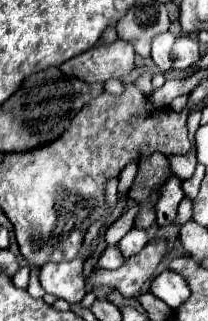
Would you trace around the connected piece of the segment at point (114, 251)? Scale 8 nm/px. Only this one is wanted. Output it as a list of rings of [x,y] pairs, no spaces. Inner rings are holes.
[[[113,244],[113,246],[109,246],[109,248],[103,252],[103,256],[99,258],[97,268],[109,268],[109,270],[113,270],[113,268],[119,268],[123,262],[125,262],[125,258],[123,258],[119,246]]]

